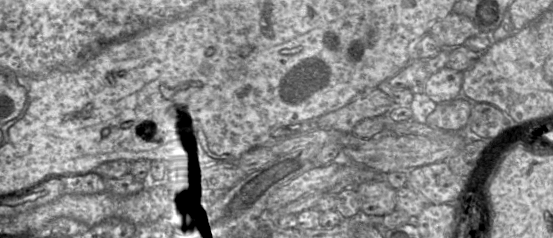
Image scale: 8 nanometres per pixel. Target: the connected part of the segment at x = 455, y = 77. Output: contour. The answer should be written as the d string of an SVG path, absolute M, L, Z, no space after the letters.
M444 67L431 74L424 93L436 104L452 101L462 93L463 72Z

